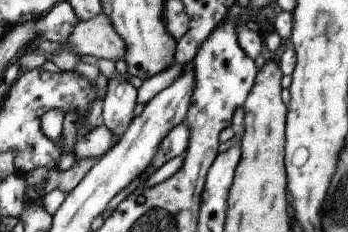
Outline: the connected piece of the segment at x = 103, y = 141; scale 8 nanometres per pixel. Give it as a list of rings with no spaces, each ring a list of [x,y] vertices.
[[[106,125],[95,129],[78,138],[74,145],[76,160],[99,158],[104,156],[115,144],[115,134]]]

